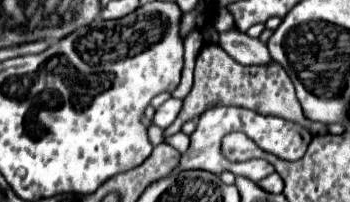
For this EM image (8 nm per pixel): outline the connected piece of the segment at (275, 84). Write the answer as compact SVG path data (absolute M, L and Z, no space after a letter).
M205 45L199 59L197 59L193 89L183 100L183 109L181 109L181 113L177 115L175 123L169 129L181 129L183 123L187 123L191 119L197 119L207 109L217 107L217 105L245 107L245 109L257 111L261 115L283 117L283 119L301 123L313 135L327 133L327 125L313 123L313 121L305 119L305 115L301 111L301 105L295 97L293 83L291 83L289 75L283 71L283 67L279 63L271 63L267 67L245 67L245 65L237 63L233 57L229 57L219 45Z

